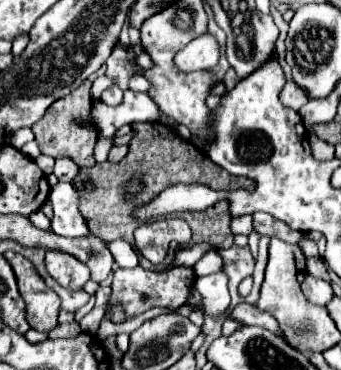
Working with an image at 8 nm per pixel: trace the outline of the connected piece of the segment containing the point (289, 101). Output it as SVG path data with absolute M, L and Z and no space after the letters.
M286 82L286 86L282 88L280 92L280 100L284 106L288 108L294 108L294 110L300 110L310 98L308 98L308 92L304 92L302 88L296 86L296 82Z

